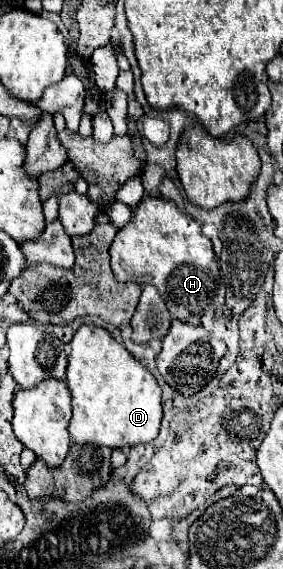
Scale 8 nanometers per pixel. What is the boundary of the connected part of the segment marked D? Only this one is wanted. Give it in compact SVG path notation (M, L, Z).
M83 324L69 342L67 386L73 394L69 434L75 442L127 448L153 442L161 426L161 388L155 376L105 328Z

